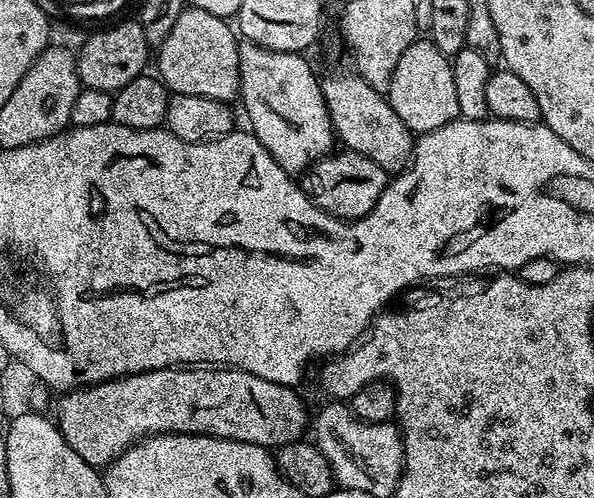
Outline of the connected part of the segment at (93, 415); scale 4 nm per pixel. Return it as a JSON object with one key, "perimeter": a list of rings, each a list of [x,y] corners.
{"perimeter":[[[172,368],[170,370],[150,370],[144,374],[127,374],[124,378],[113,378],[110,382],[96,382],[94,384],[84,384],[74,390],[66,391],[59,402],[59,418],[57,425],[59,431],[65,436],[65,440],[85,460],[90,466],[103,468],[108,465],[116,456],[123,453],[128,446],[134,446],[136,442],[156,434],[213,434],[217,438],[228,438],[238,442],[248,442],[254,446],[265,446],[268,448],[278,448],[298,442],[304,437],[303,429],[308,429],[309,414],[307,418],[307,406],[295,395],[296,391],[289,386],[282,386],[276,382],[265,380],[256,374],[250,374],[244,370],[232,370],[230,368]]]}

